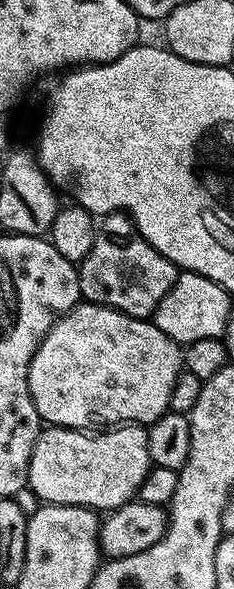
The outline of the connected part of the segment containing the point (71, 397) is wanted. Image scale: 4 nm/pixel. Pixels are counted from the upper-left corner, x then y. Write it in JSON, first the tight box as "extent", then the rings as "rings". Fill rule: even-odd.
{"extent":[29,302,183,430],"rings":[[[80,302],[64,316],[56,319],[49,334],[41,342],[37,354],[31,359],[29,366],[29,390],[33,398],[33,406],[37,406],[37,414],[44,425],[56,428],[78,428],[80,430],[103,430],[108,426],[122,426],[124,424],[142,424],[149,426],[157,418],[161,418],[169,410],[169,394],[173,394],[173,382],[177,382],[183,368],[183,354],[180,345],[169,339],[150,319],[130,316],[118,312],[116,308],[106,308],[103,304]]]}

